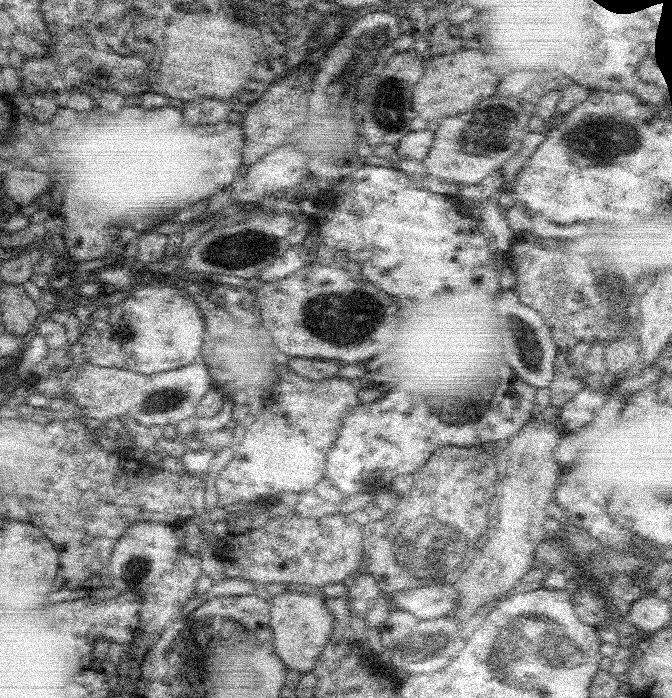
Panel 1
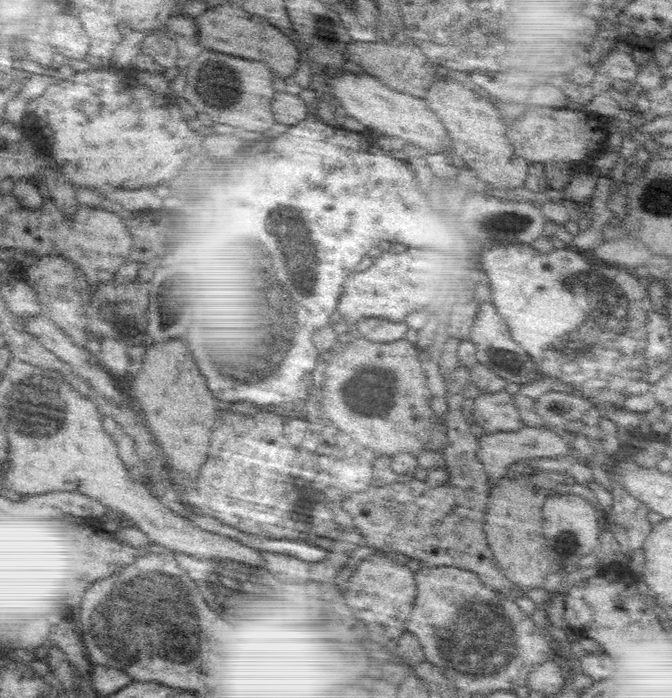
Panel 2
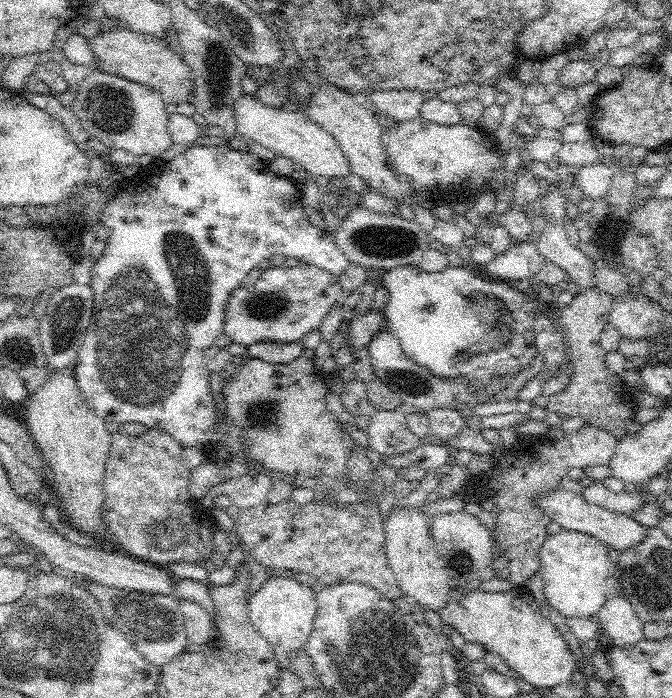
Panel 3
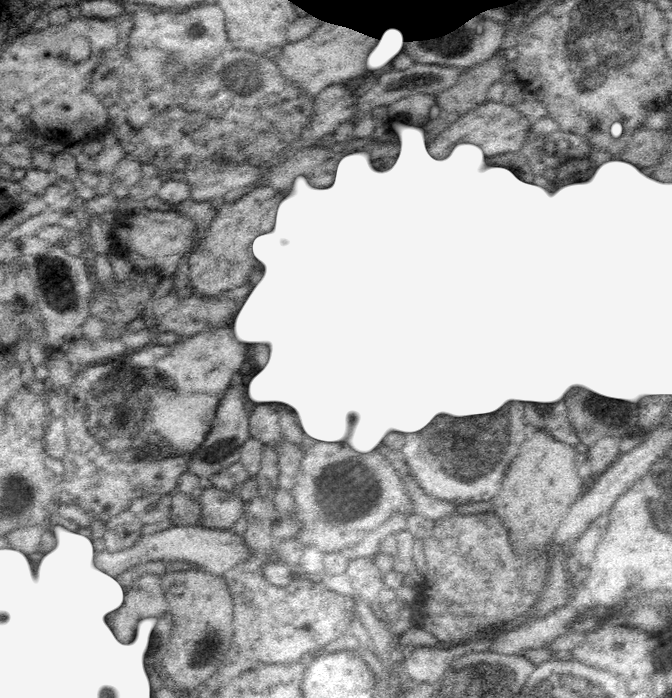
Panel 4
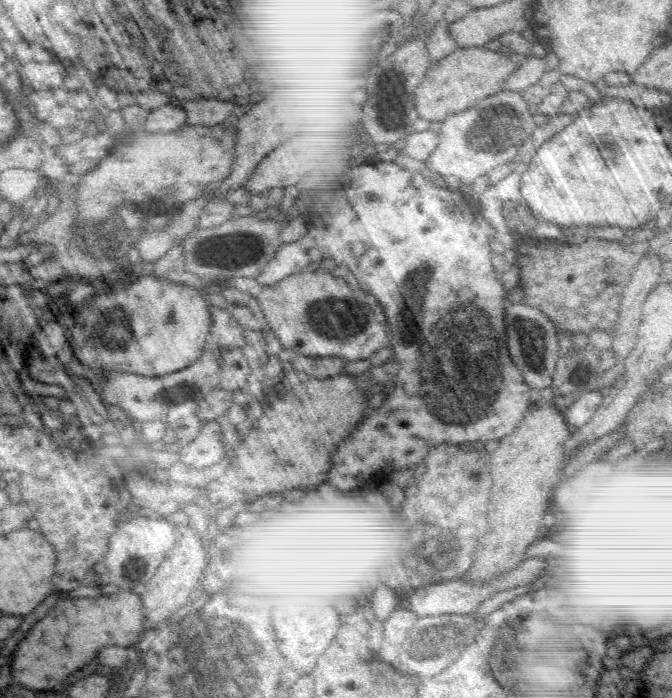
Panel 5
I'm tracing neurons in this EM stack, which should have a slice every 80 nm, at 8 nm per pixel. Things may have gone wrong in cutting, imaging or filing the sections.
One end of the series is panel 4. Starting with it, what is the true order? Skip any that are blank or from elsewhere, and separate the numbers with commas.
4, 2, 3, 5, 1

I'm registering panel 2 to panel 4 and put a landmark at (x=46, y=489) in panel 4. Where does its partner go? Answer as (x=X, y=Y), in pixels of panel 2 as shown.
(x=669, y=392)

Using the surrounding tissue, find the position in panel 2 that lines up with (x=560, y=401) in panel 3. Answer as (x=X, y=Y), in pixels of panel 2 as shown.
(x=666, y=388)

